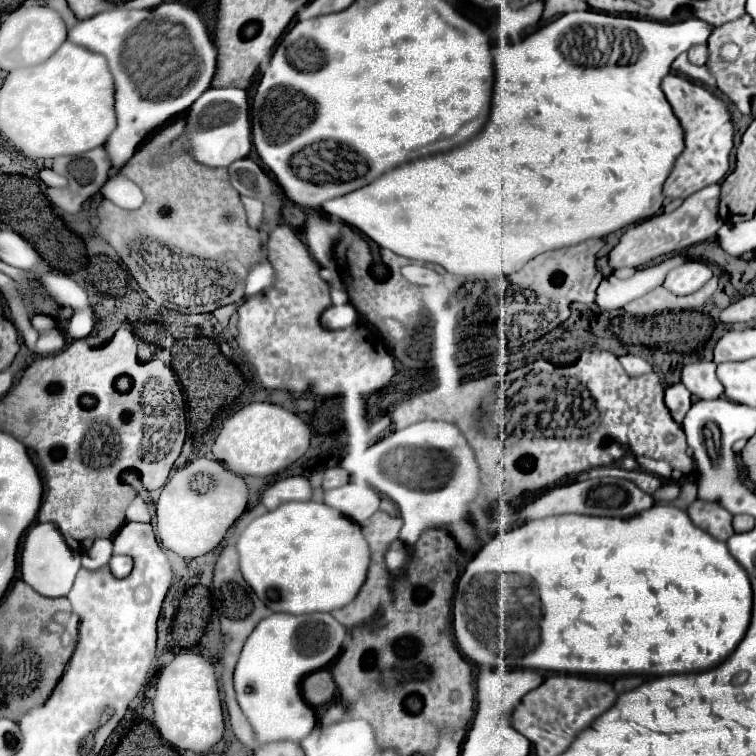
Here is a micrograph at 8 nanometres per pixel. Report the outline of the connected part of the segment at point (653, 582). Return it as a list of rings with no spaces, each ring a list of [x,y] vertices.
[[[653,506],[651,510],[645,510],[643,514],[635,516],[635,518],[595,518],[595,516],[583,516],[583,514],[563,514],[563,516],[549,516],[549,518],[539,518],[539,520],[531,520],[515,530],[509,532],[501,532],[497,534],[489,544],[485,544],[479,554],[467,564],[463,576],[459,582],[463,582],[459,586],[457,592],[457,600],[455,600],[455,610],[453,610],[453,628],[455,628],[455,640],[459,644],[459,650],[471,658],[475,664],[479,666],[497,666],[501,662],[501,658],[487,648],[483,642],[479,642],[469,630],[467,630],[467,618],[465,618],[465,604],[463,604],[463,590],[465,590],[465,582],[469,582],[475,574],[483,574],[483,572],[515,572],[515,574],[527,574],[535,580],[535,586],[539,590],[539,598],[543,602],[543,620],[541,620],[541,644],[523,656],[523,668],[531,668],[531,670],[553,670],[553,672],[595,672],[595,674],[649,674],[649,676],[665,676],[665,674],[683,674],[687,672],[705,672],[711,670],[715,666],[719,666],[721,662],[725,662],[733,650],[739,646],[739,642],[743,640],[749,624],[751,624],[751,610],[753,610],[753,590],[751,590],[751,582],[747,572],[743,572],[743,566],[739,566],[735,562],[735,558],[731,558],[727,544],[715,540],[711,534],[707,534],[705,530],[699,530],[697,526],[693,526],[691,518],[687,516],[685,510],[677,508],[677,506]]]

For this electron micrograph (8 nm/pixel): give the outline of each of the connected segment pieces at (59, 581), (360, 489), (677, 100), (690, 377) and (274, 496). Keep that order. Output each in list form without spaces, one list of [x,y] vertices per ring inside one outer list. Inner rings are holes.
[[[35,524],[29,528],[21,552],[21,576],[35,592],[47,598],[65,596],[71,590],[79,568],[81,568],[79,554],[69,550],[55,524]]]
[[[355,482],[325,492],[325,504],[337,508],[353,522],[363,522],[371,514],[375,514],[379,510],[379,500],[379,494],[371,486]]]
[[[667,74],[661,82],[661,88],[685,130],[685,150],[681,152],[669,178],[665,180],[663,194],[669,198],[685,200],[697,190],[719,182],[729,172],[729,156],[733,150],[735,132],[733,114],[729,110],[729,104],[721,96],[683,76]]]
[[[693,362],[681,372],[681,382],[701,400],[715,400],[723,394],[723,386],[715,376],[715,362]]]
[[[291,476],[269,486],[261,500],[269,510],[275,510],[275,506],[291,500],[311,500],[311,484],[303,476]]]

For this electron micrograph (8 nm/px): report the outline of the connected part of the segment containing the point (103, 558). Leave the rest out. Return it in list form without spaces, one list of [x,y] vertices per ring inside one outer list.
[[[103,538],[95,540],[93,546],[91,546],[91,550],[83,556],[83,566],[89,568],[89,570],[97,570],[97,568],[105,566],[109,562],[111,554],[113,554],[111,550],[113,550],[111,540],[103,540]]]

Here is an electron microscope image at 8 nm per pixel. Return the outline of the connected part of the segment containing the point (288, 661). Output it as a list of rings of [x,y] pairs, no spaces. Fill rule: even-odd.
[[[279,612],[257,624],[235,668],[235,692],[259,744],[277,740],[301,742],[315,728],[315,710],[303,700],[299,684],[307,674],[329,666],[339,656],[345,634],[345,626],[331,614],[293,616]]]

